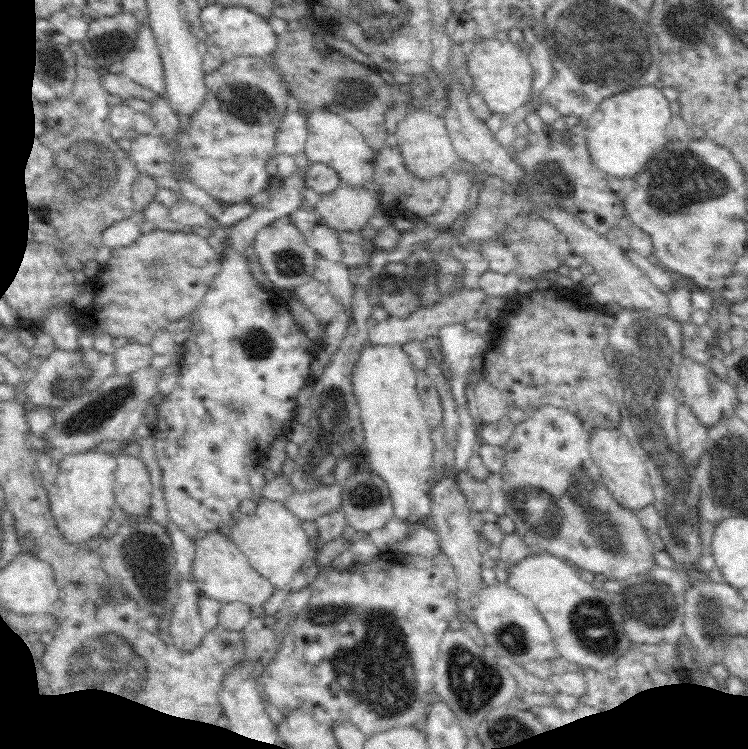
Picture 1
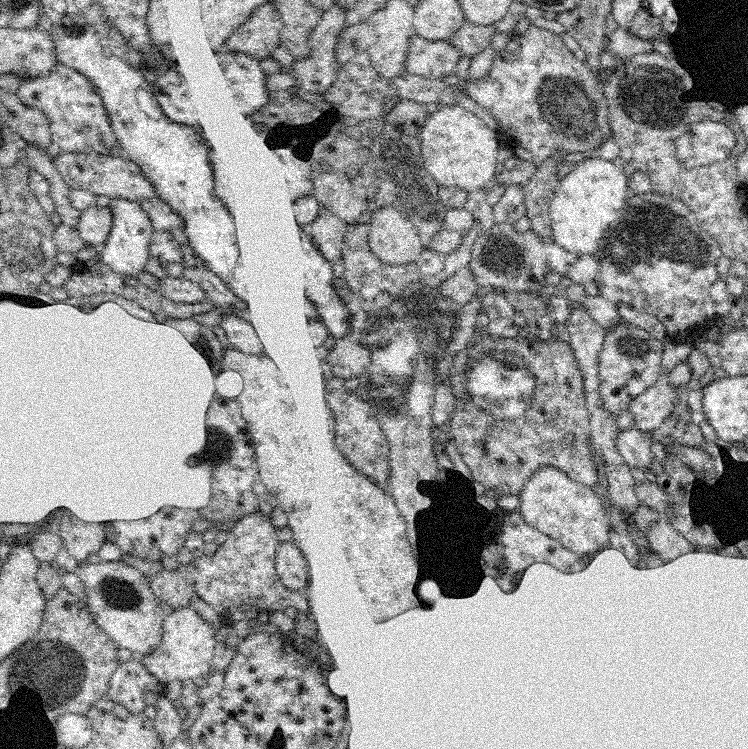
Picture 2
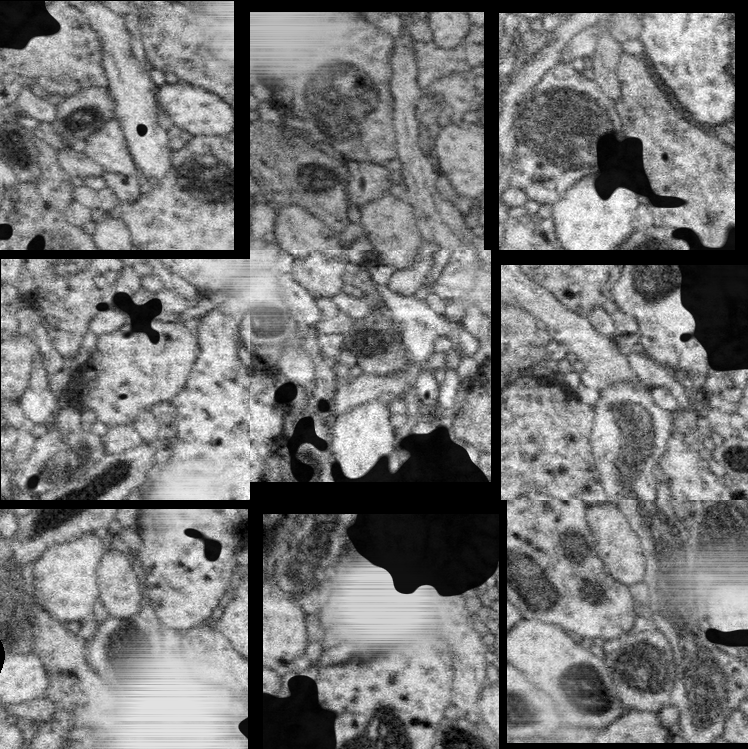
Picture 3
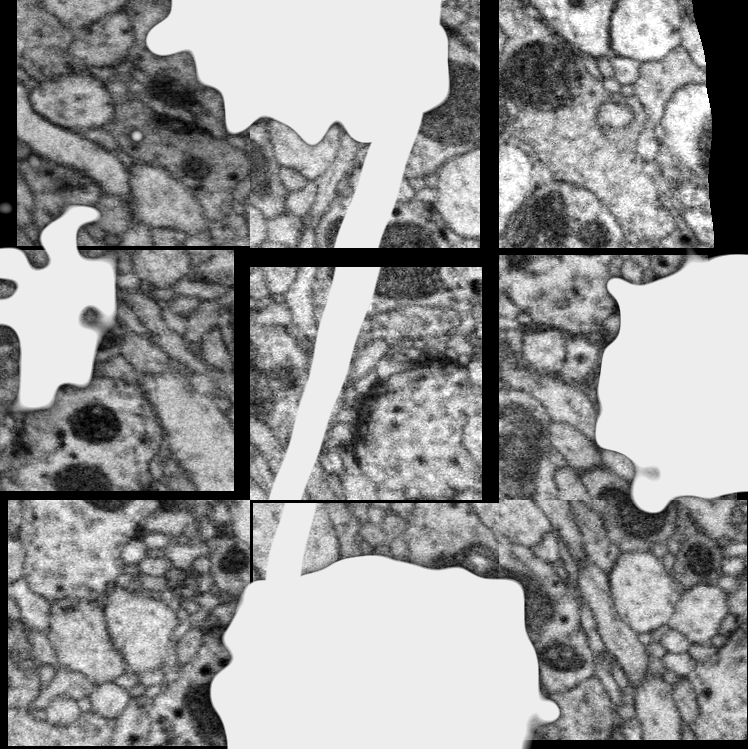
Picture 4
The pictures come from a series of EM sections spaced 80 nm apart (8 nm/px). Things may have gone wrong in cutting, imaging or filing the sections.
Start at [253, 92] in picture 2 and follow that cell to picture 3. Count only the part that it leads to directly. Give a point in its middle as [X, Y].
[202, 113]

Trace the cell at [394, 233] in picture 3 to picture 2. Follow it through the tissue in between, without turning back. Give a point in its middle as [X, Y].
[395, 240]

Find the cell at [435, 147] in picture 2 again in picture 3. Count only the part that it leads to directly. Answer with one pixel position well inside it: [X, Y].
[467, 153]

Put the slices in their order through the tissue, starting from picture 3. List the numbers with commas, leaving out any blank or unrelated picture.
3, 1, 4, 2

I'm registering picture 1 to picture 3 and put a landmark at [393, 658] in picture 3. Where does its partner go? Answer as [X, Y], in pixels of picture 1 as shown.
[395, 567]

